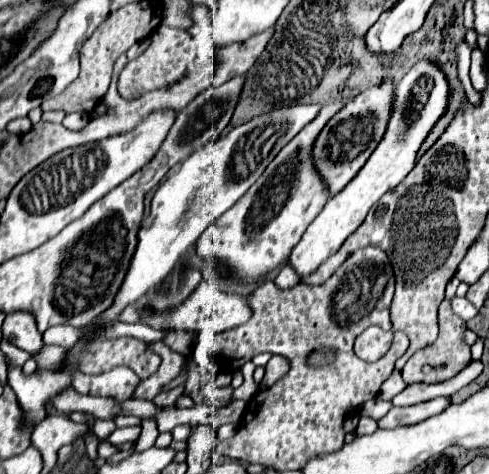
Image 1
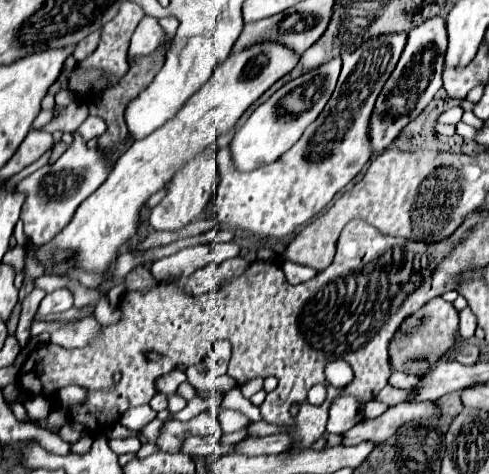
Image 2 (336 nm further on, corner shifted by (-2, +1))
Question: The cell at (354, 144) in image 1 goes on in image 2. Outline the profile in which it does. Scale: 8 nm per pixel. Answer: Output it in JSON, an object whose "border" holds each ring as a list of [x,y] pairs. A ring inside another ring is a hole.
{"border":[[[431,17],[409,31],[409,39],[405,51],[387,79],[381,95],[377,97],[373,115],[371,115],[371,145],[373,151],[381,153],[389,147],[389,143],[401,133],[401,129],[415,119],[433,99],[433,95],[441,89],[441,73],[447,51],[447,29],[443,17]]]}

